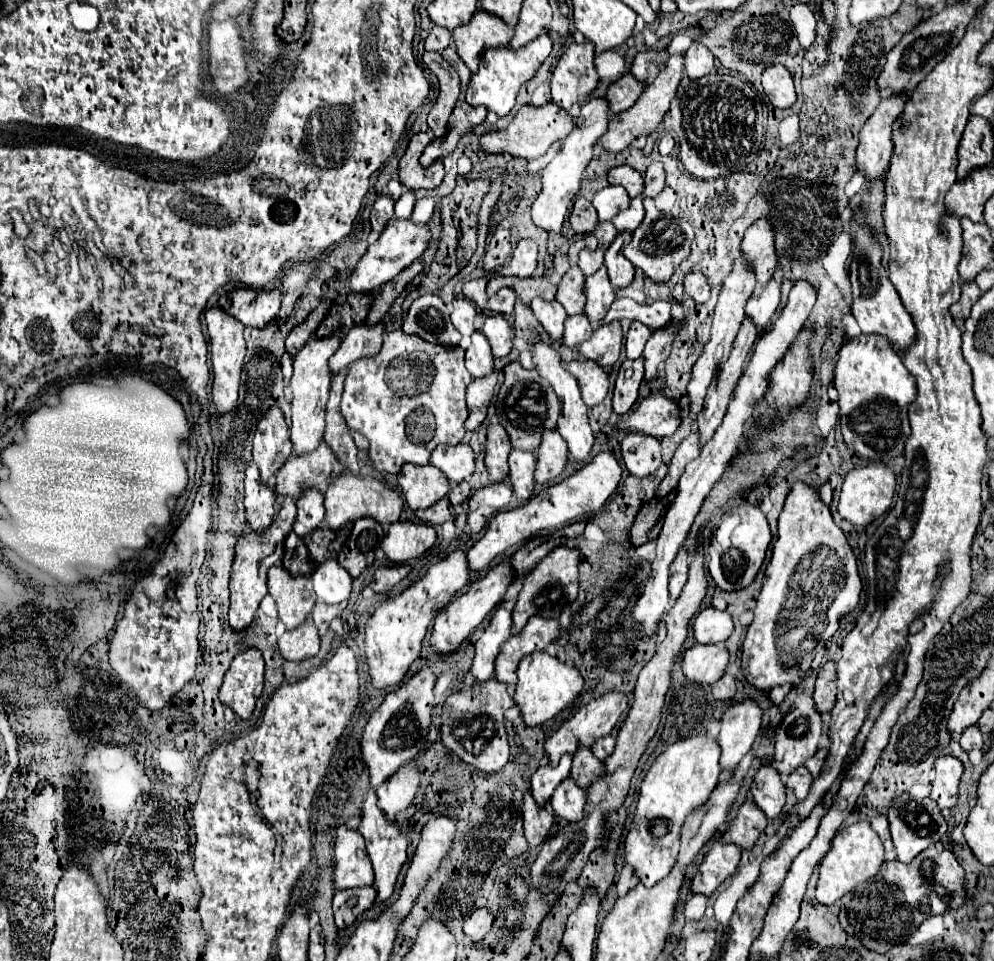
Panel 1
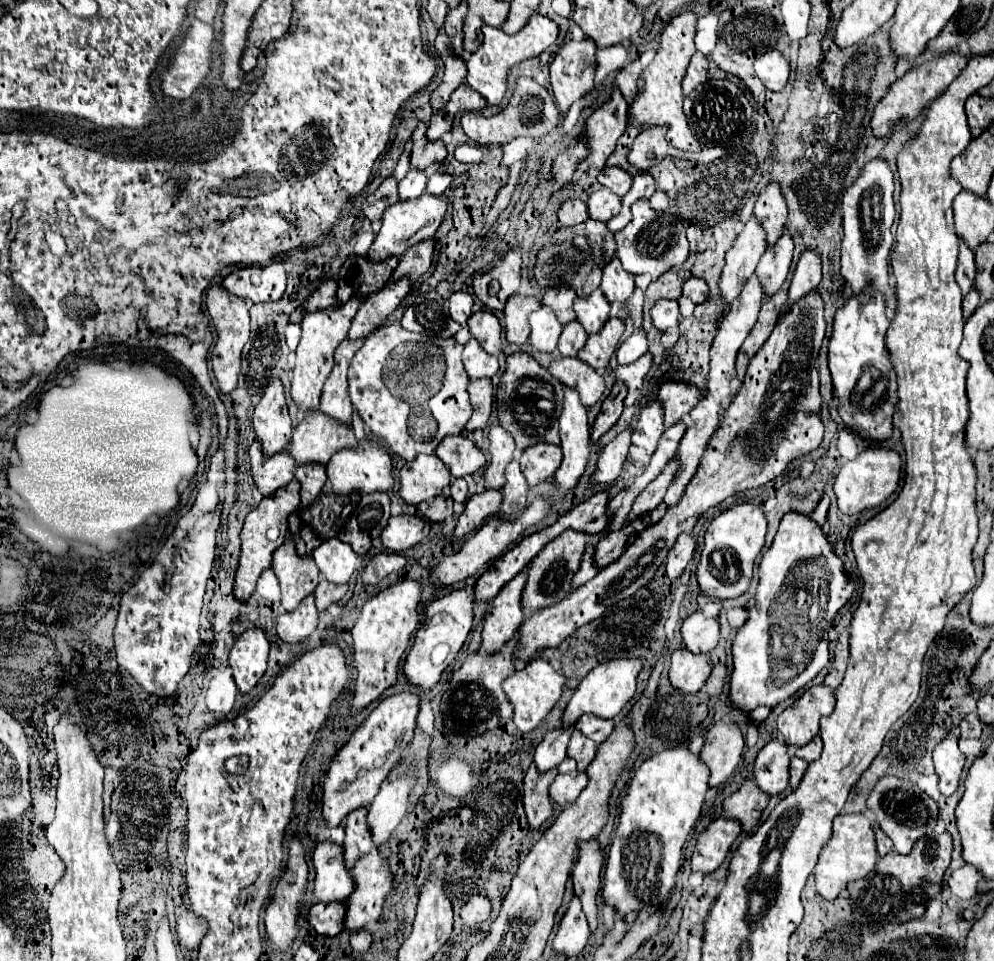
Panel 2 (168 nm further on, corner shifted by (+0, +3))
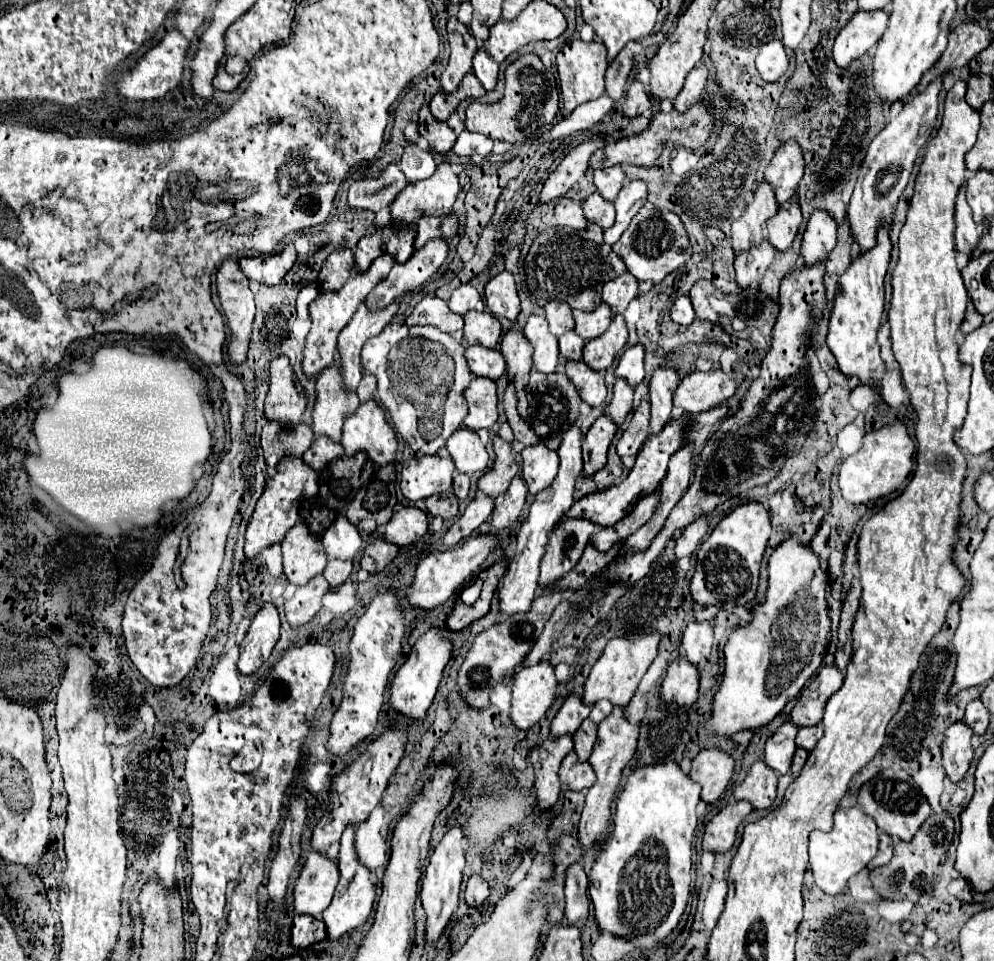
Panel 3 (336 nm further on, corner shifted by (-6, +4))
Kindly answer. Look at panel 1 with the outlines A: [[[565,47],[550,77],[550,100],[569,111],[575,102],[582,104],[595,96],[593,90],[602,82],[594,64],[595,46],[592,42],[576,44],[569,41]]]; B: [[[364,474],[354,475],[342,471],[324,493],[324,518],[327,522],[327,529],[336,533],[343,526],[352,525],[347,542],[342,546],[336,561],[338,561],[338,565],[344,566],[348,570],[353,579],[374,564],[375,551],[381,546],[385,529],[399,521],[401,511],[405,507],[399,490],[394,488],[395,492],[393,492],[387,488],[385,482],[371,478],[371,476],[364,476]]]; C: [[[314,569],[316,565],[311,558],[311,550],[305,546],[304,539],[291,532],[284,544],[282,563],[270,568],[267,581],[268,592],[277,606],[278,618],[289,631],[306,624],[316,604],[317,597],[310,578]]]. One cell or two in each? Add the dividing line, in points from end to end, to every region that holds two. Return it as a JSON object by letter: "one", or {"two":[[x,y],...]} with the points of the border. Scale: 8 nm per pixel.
{"A":"one","B":{"two":[[351,524],[358,518],[370,517],[385,528]]},"C":{"two":[[281,564],[294,576],[304,575],[309,577]]}}

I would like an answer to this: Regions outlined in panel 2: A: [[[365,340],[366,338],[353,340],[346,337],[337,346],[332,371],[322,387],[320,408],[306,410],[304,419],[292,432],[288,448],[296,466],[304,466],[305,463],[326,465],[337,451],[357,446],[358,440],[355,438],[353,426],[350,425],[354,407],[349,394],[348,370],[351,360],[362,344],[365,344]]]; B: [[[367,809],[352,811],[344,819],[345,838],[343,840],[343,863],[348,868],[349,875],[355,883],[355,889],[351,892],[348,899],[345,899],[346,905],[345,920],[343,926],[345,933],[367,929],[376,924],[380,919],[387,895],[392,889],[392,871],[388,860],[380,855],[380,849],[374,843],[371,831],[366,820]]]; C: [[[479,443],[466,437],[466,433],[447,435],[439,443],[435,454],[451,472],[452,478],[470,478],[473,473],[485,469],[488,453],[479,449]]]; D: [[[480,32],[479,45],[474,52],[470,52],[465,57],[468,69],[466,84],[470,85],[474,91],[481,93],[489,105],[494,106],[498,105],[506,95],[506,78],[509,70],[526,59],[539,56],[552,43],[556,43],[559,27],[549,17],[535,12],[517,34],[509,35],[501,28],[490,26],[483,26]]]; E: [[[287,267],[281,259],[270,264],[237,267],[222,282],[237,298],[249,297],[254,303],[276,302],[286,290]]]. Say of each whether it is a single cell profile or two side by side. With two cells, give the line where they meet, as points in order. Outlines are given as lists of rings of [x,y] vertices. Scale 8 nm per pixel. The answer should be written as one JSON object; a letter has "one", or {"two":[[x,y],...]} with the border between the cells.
{"A":{"two":[[319,410],[322,410],[328,416],[338,421],[349,424]]},"B":"one","C":"one","D":"one","E":"one"}

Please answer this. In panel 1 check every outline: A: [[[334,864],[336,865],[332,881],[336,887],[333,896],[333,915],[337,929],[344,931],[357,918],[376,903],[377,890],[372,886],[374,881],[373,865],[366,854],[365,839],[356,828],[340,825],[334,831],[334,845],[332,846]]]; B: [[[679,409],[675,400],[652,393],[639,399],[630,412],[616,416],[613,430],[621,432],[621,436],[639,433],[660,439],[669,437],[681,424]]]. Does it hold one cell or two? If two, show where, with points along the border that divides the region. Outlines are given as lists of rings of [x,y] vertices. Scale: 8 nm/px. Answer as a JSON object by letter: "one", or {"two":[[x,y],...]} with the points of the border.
{"A":{"two":[[371,885],[353,887],[336,889]]},"B":"one"}

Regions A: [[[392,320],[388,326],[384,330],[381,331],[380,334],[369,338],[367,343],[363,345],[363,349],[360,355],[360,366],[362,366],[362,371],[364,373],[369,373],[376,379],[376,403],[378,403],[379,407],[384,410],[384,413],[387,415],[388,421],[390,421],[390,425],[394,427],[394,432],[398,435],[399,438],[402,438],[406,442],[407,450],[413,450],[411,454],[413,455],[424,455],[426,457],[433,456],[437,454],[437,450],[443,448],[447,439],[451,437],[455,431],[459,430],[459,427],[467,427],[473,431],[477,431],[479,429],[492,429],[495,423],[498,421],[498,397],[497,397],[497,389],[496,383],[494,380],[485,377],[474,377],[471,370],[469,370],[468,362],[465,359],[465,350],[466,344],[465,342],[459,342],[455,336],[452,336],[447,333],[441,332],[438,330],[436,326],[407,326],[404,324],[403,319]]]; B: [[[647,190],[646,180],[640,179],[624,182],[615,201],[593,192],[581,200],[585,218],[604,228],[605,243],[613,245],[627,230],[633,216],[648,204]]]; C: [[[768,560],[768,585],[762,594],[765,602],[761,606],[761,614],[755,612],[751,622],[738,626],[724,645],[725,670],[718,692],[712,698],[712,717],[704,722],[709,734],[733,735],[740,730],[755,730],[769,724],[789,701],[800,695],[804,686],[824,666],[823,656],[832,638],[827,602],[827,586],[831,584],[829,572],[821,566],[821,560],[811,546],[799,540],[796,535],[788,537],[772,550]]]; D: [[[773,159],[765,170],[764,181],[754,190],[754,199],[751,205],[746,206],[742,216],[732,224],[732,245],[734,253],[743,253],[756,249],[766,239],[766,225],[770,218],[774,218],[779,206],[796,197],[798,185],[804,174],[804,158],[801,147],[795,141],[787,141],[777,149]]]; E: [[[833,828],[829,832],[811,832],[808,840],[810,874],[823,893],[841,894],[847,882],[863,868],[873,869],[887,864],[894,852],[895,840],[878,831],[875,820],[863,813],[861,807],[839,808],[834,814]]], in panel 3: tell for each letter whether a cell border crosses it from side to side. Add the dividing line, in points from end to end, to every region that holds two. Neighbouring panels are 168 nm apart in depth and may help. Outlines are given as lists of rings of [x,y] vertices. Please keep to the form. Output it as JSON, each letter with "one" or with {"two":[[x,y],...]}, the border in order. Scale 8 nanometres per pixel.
{"A":{"two":[[474,377],[465,390],[467,412],[462,422],[463,425]]},"B":{"two":[[613,201],[615,218],[610,226],[604,229]]},"C":"one","D":{"two":[[764,181],[773,190],[778,206]]},"E":{"two":[[881,832],[879,834],[878,850],[867,865],[868,867]]}}

